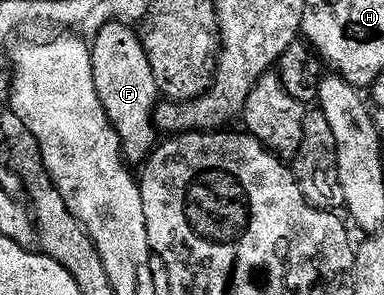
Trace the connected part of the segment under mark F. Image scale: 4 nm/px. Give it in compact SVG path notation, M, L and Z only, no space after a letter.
M114 22L100 28L91 40L91 62L95 90L99 90L99 102L103 102L109 121L119 134L121 154L130 165L141 166L159 143L159 133L154 123L159 89L151 62L147 62L147 54L141 45L140 35L129 28L132 27L125 22Z

